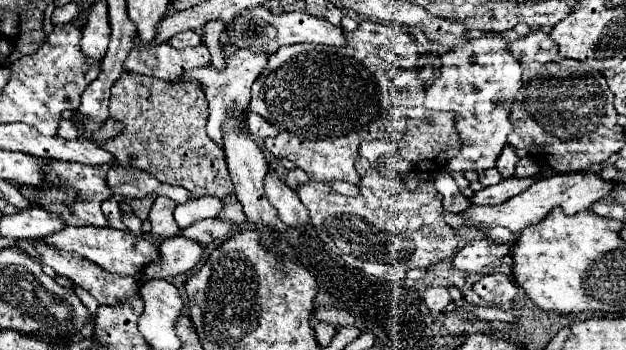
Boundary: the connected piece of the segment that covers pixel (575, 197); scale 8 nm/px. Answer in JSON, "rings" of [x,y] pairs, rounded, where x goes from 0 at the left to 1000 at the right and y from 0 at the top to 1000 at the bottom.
{"rings":[[[927,494],[885,500],[879,511],[856,517],[847,540],[840,540],[837,551],[831,551],[799,586],[751,586],[744,603],[735,609],[735,620],[741,631],[741,649],[751,660],[760,660],[760,666],[776,666],[789,649],[808,649],[818,666],[831,666],[834,654],[840,654],[847,643],[859,643],[888,591],[895,591],[904,614],[936,603],[968,546],[974,546],[974,517],[962,511],[958,500],[955,506],[930,506]]]}

